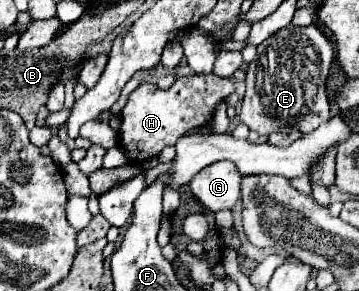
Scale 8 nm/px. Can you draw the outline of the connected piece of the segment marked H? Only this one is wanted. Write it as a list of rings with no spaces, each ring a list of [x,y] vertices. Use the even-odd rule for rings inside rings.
[[[207,75],[179,77],[169,89],[159,89],[153,83],[141,83],[129,97],[125,109],[121,111],[121,145],[129,157],[131,165],[141,165],[153,155],[159,155],[165,145],[175,145],[175,141],[199,127],[205,127],[215,113],[215,107],[235,91],[231,79]]]

